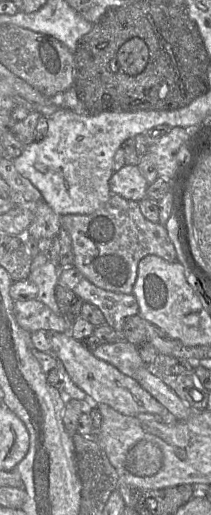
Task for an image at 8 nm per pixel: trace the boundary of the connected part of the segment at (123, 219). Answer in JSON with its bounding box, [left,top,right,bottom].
[60,194,177,294]

